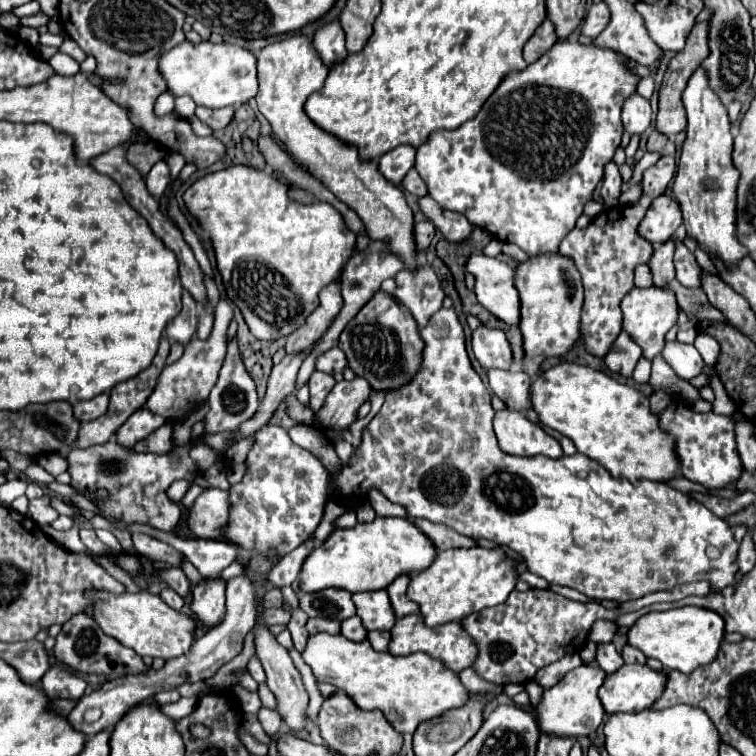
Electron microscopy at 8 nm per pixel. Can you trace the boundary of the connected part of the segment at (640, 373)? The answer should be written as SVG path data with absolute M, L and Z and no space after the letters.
M641 358L633 370L633 380L635 382L647 382L651 374L651 362L647 358Z

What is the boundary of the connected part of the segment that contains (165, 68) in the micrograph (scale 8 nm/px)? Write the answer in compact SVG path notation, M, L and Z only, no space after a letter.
M183 40L163 54L159 60L159 74L167 82L167 90L173 96L191 96L197 106L205 108L239 106L251 100L259 90L257 58L235 44L213 44L209 40L193 44Z

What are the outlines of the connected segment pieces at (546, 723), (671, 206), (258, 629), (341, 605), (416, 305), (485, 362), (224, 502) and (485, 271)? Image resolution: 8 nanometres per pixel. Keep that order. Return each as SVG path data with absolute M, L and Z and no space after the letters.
M587 664L567 672L555 686L547 688L539 704L535 706L535 720L539 732L551 736L565 736L565 738L579 738L595 732L605 720L605 710L597 698L597 690L603 684L603 678L605 672L599 666Z
M661 194L645 214L639 226L639 234L643 234L643 238L647 238L651 244L661 244L667 242L681 224L683 218L677 200L669 194Z
M257 622L255 628L255 650L257 650L257 658L261 660L263 664L263 670L267 674L267 686L271 688L271 692L277 696L277 712L281 714L283 722L287 722L293 730L301 730L303 724L307 722L307 716L305 716L305 708L307 708L307 692L303 688L303 682L301 682L301 674L297 672L297 668L293 666L291 662L291 656L287 652L287 648L283 648L277 638L271 634L269 626L265 622Z
M325 588L313 594L303 594L299 598L301 610L309 618L329 618L329 620L347 620L355 616L355 604L347 590L339 588Z
M425 264L415 274L401 270L395 276L395 282L395 298L413 314L419 328L427 326L431 316L443 306L445 300L445 292L435 272Z
M487 326L477 328L473 332L473 352L485 370L509 370L511 366L511 348L501 330L493 330Z
M207 488L189 508L189 528L197 538L221 538L229 524L231 502L225 490Z
M471 254L467 272L475 274L477 300L507 326L519 326L521 300L515 288L515 268L485 254Z

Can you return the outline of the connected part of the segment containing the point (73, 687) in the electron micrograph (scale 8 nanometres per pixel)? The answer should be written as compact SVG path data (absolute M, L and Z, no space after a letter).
M53 666L45 676L41 678L41 686L49 696L61 696L61 698L73 698L79 700L85 692L85 680L75 676L63 666Z

